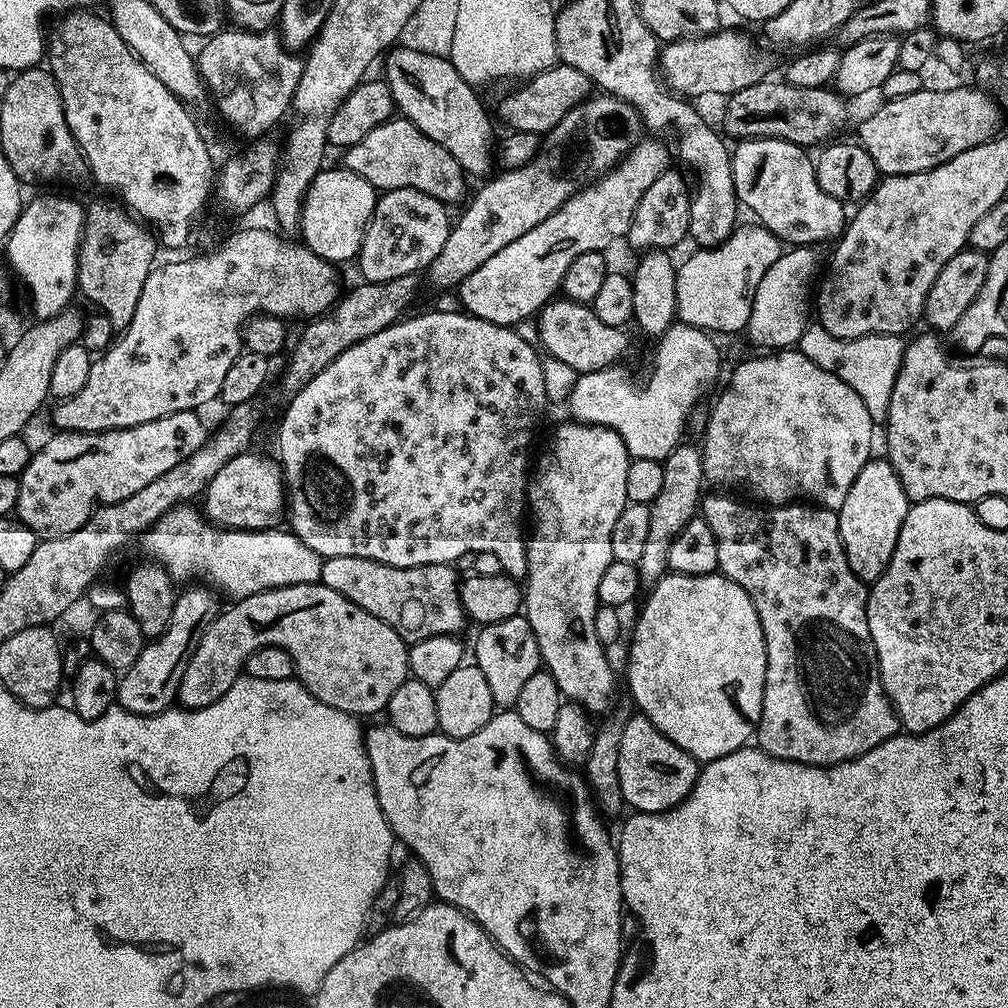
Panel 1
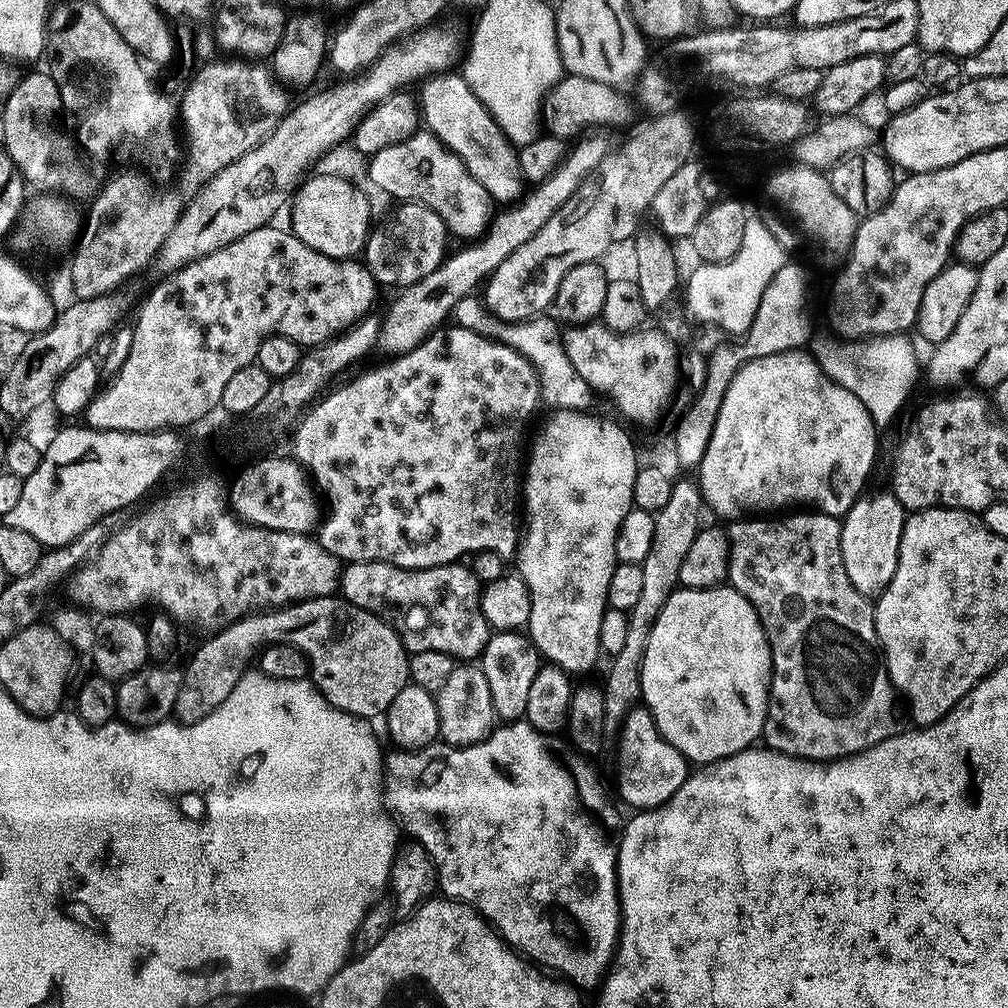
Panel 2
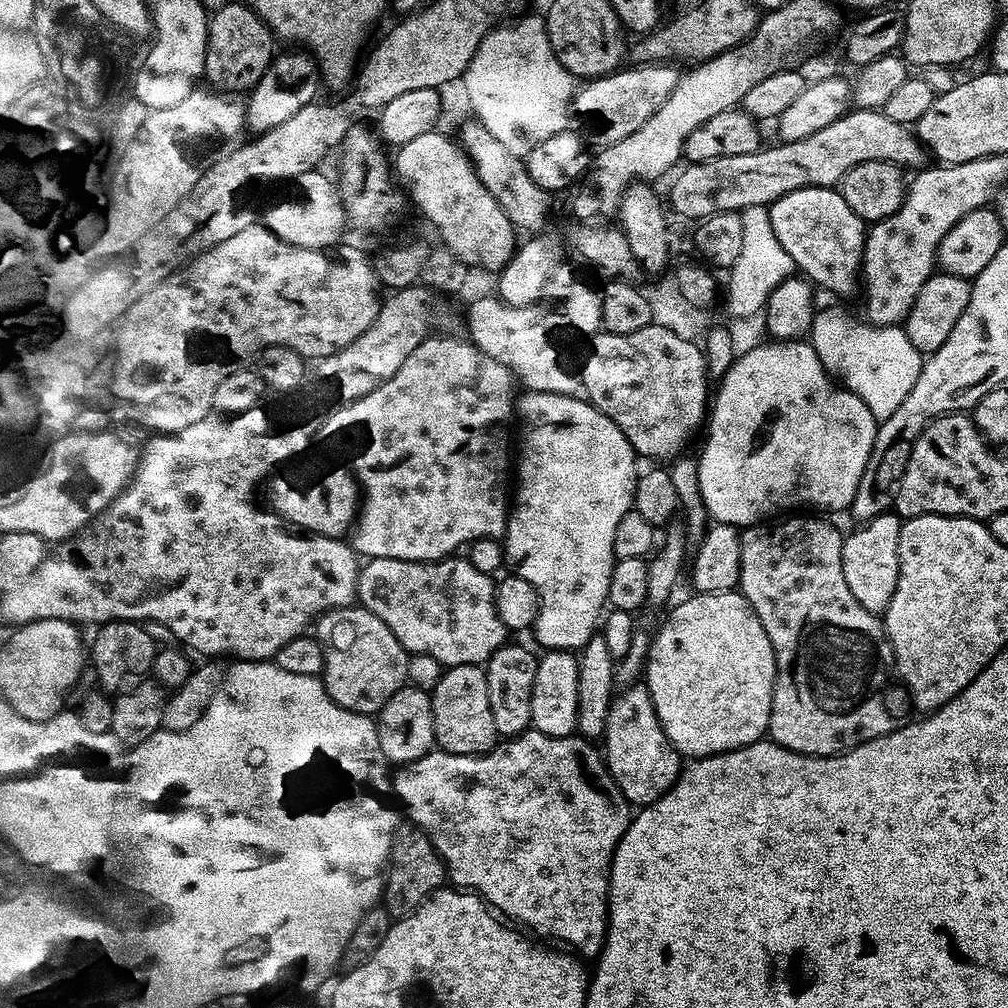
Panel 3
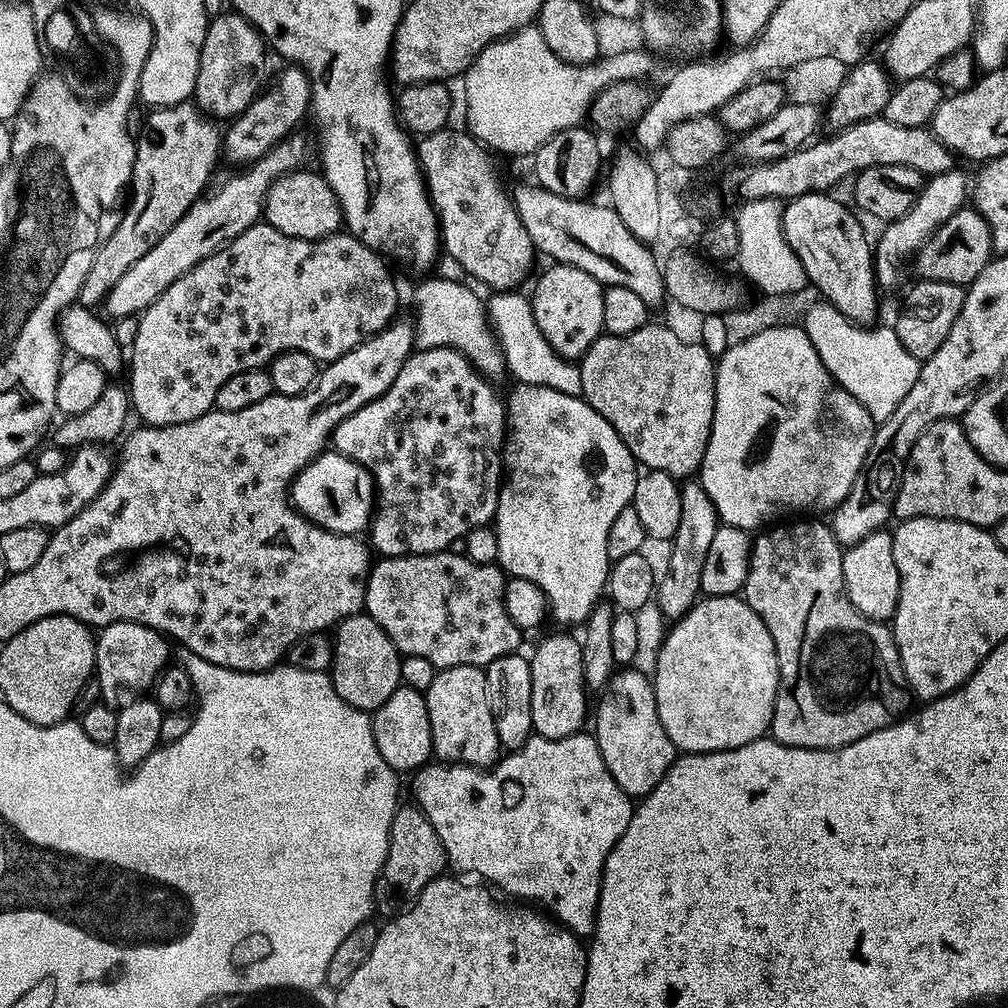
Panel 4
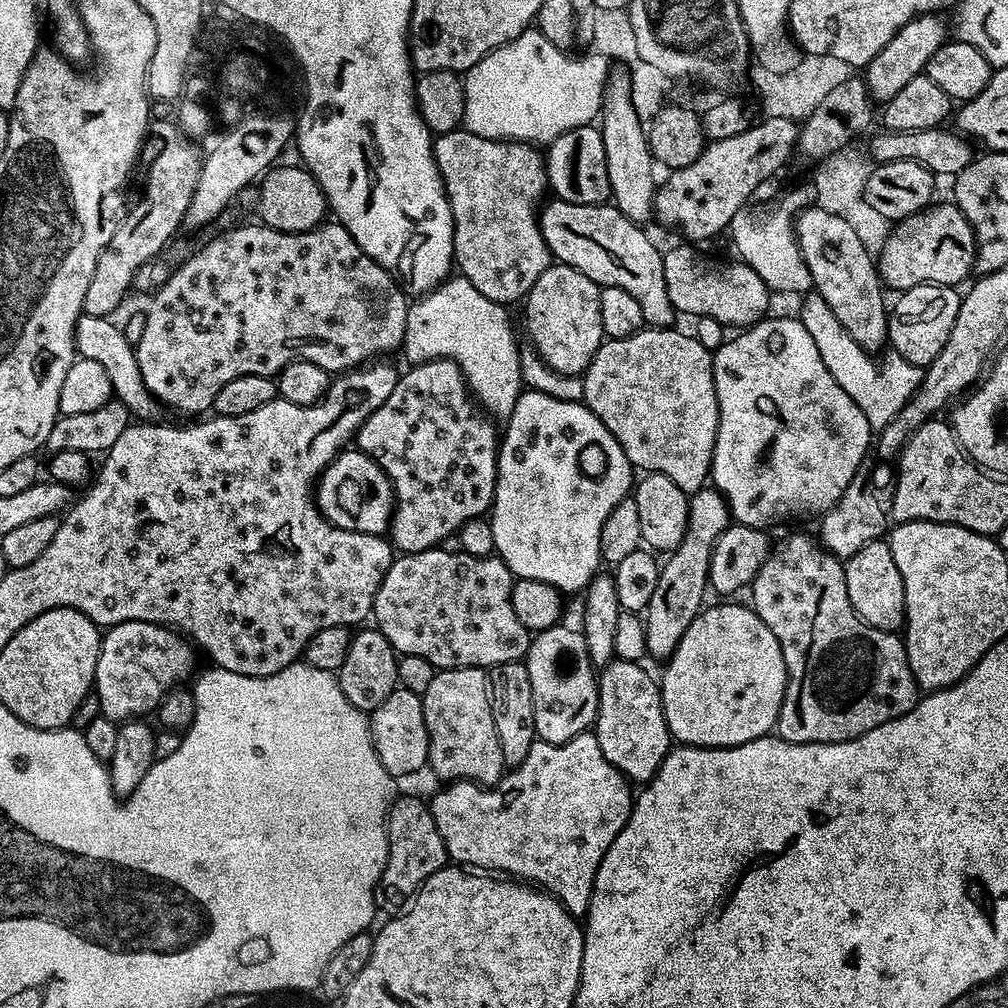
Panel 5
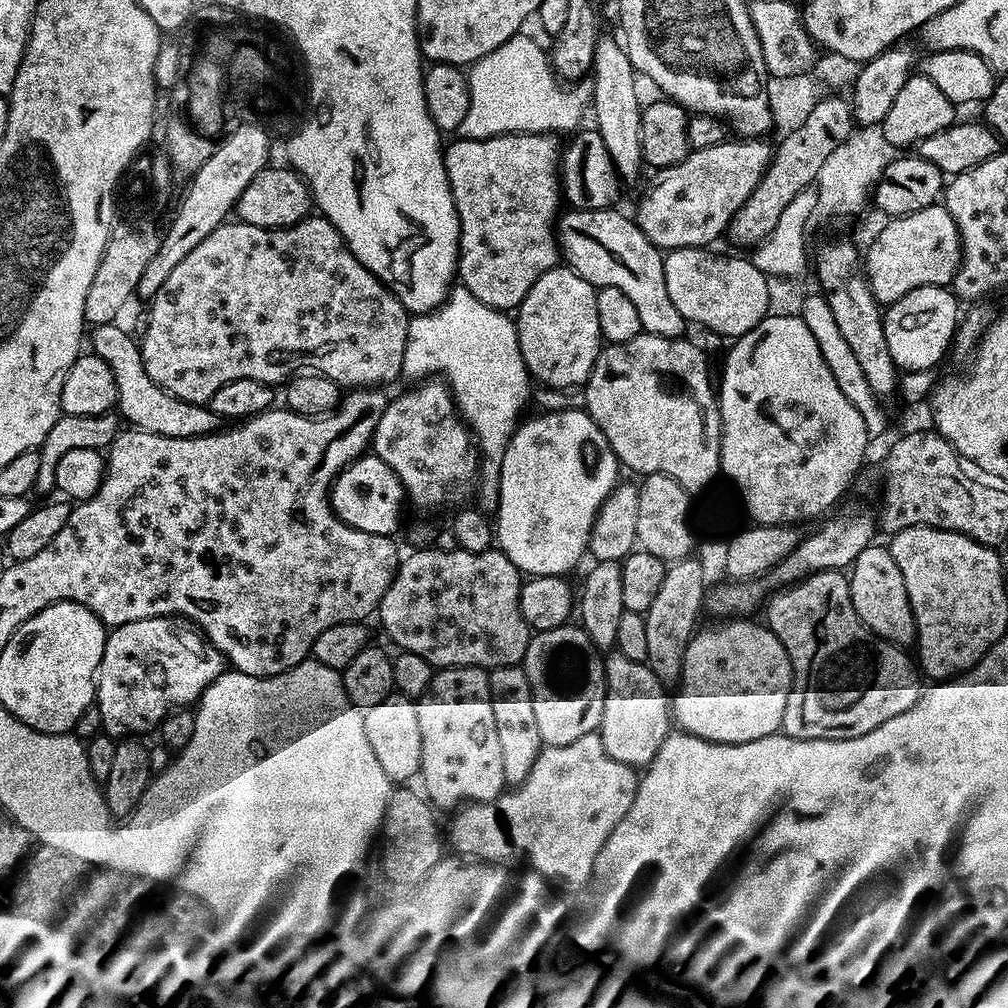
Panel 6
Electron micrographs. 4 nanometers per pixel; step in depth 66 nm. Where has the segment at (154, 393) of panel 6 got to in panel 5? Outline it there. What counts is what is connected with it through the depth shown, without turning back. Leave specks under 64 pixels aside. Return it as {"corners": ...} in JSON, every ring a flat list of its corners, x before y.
{"corners":[[80,315,76,323,76,351,83,359,102,365,102,370,106,370,106,375,110,377,113,397,120,400,122,406,126,406,126,410,137,421,151,421,154,397,148,393,147,386,142,382,133,341,128,341,123,330,118,325,111,324,112,322,107,316]]}

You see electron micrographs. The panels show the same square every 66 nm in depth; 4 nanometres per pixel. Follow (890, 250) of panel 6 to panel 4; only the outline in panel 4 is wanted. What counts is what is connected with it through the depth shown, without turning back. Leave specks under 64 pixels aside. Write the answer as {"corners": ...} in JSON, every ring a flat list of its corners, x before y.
{"corners":[[965,206,946,218,938,230,934,230,931,238,916,253,914,265,916,264,917,277,967,286,974,282,974,278,978,278,978,274,982,274,993,256,992,235,986,218,982,218,982,214,978,214,975,208]]}

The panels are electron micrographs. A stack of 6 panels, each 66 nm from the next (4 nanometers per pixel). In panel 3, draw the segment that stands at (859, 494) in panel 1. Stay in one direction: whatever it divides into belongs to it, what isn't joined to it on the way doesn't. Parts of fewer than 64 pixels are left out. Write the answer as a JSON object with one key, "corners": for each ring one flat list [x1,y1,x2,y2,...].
{"corners":[[889,510,883,512,881,516,875,516,869,520,863,521,852,533,844,536,844,545,842,546,842,574,846,574,846,586,850,586,850,594,866,606,866,610,882,614,886,606,890,604,890,598,894,596,894,586,898,586,898,542,900,541,901,517,895,511]]}

